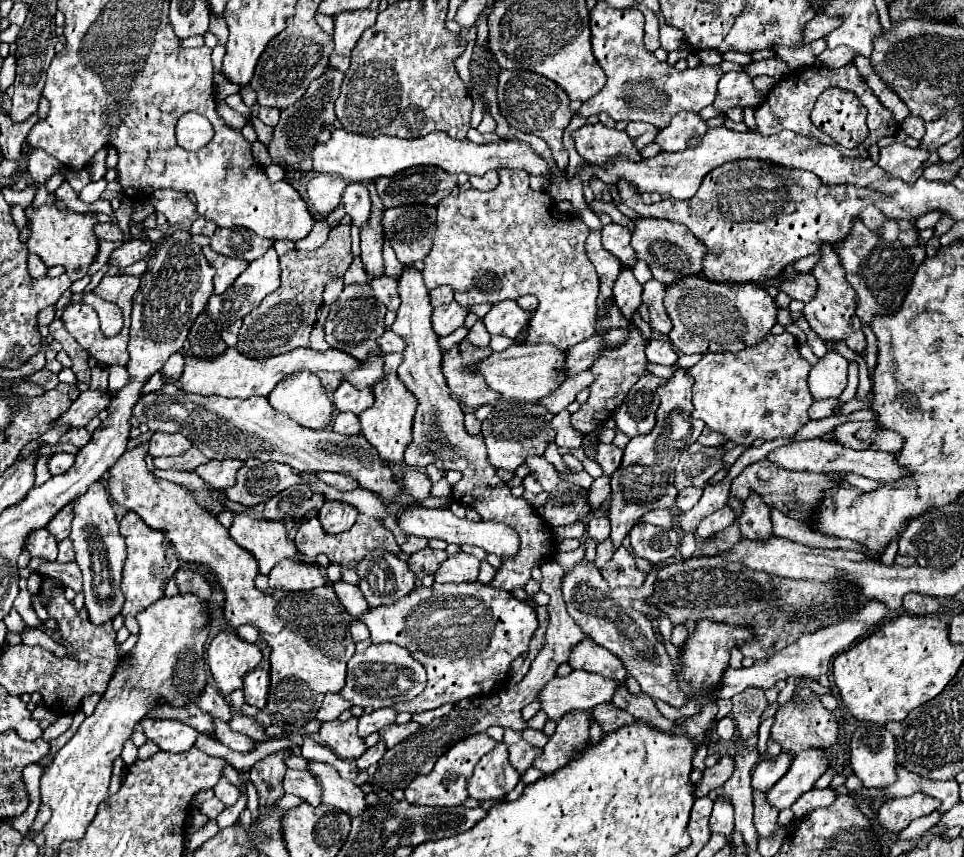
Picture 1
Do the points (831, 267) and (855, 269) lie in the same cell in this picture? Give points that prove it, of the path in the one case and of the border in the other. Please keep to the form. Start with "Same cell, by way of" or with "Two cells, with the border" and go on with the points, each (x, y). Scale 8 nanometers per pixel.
Two cells, with the border (833, 246), (834, 251), (841, 257), (842, 265), (846, 270), (846, 279), (858, 296), (856, 313), (862, 324)

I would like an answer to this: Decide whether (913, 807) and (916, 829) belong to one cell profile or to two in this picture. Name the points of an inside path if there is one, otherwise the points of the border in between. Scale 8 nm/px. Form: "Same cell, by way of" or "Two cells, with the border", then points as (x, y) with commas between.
Two cells, with the border (897, 834), (906, 829), (913, 820), (931, 815), (939, 810)

